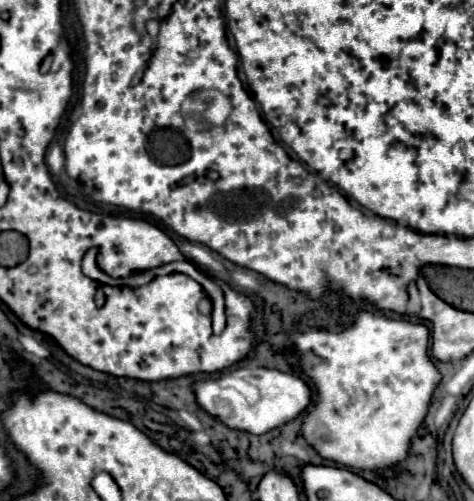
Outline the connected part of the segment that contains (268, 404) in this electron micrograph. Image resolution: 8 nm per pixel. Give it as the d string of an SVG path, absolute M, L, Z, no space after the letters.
M236 368L220 378L206 378L192 384L196 402L228 428L250 434L264 434L272 428L294 420L310 404L310 388L298 376L270 368Z

